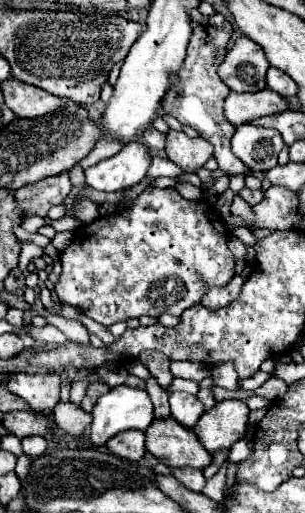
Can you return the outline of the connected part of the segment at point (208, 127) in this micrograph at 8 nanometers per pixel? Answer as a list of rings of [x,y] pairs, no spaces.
[[[228,21],[222,27],[212,27],[212,25],[202,27],[194,23],[194,33],[190,37],[190,45],[186,53],[186,65],[182,65],[182,73],[174,77],[174,85],[170,87],[170,93],[162,99],[162,109],[164,113],[176,117],[182,125],[190,125],[204,139],[208,139],[214,145],[214,157],[218,161],[218,169],[224,175],[234,177],[234,175],[248,175],[250,169],[246,169],[246,165],[242,165],[242,161],[238,161],[238,157],[234,157],[234,153],[230,151],[230,139],[234,135],[234,127],[222,117],[222,101],[226,99],[230,89],[220,79],[218,67],[224,61],[230,35],[232,35],[232,25]]]

